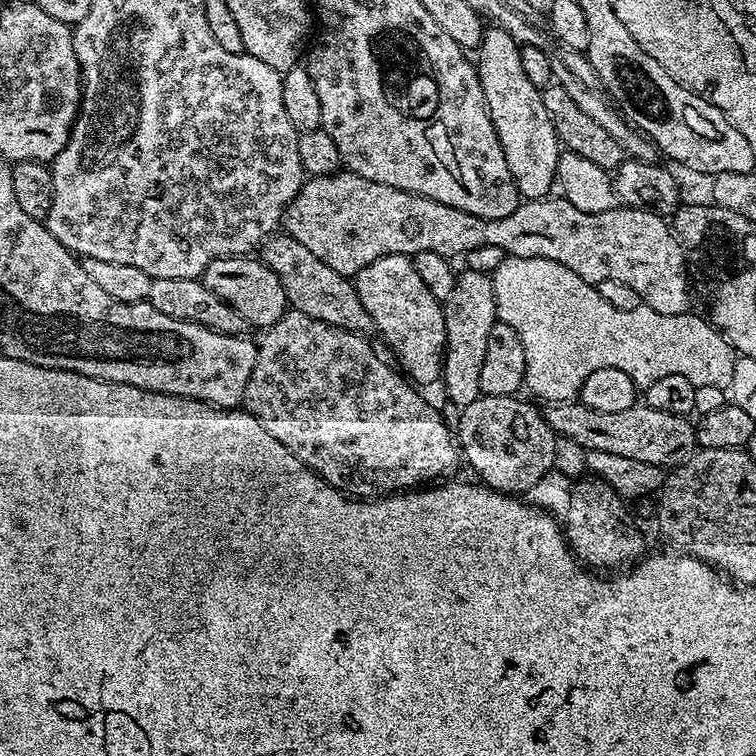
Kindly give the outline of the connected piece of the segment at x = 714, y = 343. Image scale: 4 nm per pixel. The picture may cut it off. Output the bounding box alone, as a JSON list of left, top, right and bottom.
[486,256,736,405]

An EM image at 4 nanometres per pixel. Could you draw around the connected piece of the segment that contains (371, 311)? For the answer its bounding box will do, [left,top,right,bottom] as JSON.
[350,254,444,386]

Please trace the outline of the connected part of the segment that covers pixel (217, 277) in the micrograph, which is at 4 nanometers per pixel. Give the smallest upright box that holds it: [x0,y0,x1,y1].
[202,255,289,329]

